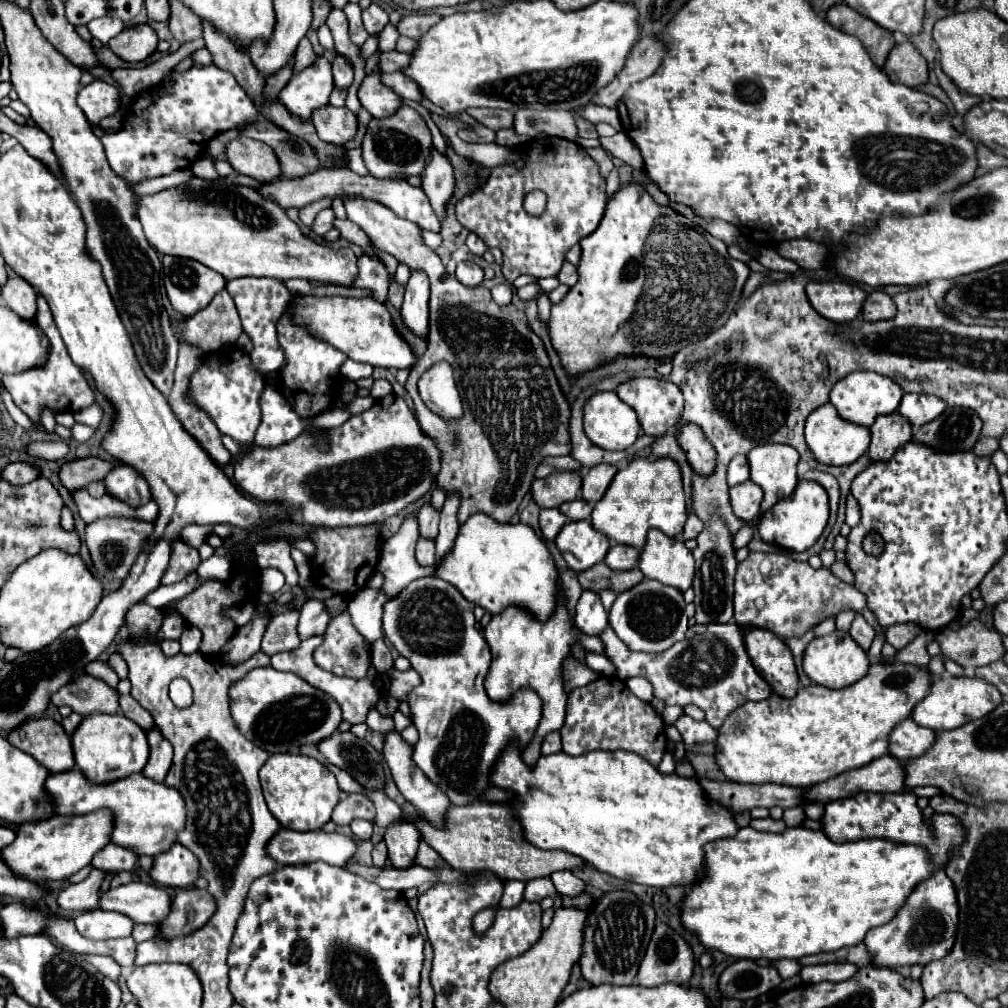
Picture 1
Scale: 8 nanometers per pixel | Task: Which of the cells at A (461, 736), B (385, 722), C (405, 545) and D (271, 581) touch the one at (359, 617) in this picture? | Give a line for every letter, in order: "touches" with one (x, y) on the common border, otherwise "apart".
A: touches (382, 617)
B: apart
C: touches (386, 593)
D: apart

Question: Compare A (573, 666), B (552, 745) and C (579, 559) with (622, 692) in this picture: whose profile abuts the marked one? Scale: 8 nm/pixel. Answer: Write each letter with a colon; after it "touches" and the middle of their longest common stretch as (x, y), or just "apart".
A: touches (584, 684)
B: touches (560, 740)
C: apart

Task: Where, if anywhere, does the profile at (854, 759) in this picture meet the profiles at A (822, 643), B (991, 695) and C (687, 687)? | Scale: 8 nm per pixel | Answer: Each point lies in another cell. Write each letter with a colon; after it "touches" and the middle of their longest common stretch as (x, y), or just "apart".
A: touches (842, 687)
B: touches (922, 697)
C: touches (744, 703)

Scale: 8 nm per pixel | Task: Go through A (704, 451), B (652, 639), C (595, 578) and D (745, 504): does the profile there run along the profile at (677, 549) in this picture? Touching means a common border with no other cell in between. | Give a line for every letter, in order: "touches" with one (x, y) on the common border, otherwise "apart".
A: apart
B: touches (665, 584)
C: touches (641, 571)
D: apart

